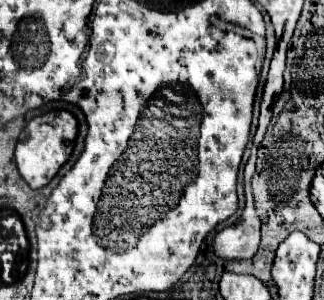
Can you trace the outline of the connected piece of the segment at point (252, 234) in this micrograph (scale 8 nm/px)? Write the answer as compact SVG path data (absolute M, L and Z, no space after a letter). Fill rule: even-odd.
M245 193L245 195L247 195L247 205L243 209L241 223L233 227L225 227L213 239L213 251L221 259L237 259L237 261L251 259L259 249L261 221L255 213L253 195L251 193Z

